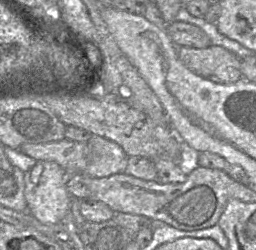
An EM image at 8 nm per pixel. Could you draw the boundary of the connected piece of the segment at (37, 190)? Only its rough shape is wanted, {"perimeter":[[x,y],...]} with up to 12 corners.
{"perimeter":[[37,161],[24,173],[27,211],[43,224],[67,220],[65,170]]}

